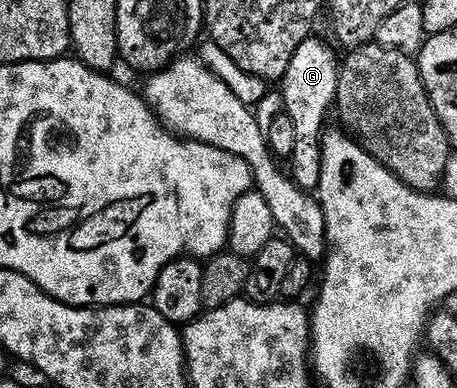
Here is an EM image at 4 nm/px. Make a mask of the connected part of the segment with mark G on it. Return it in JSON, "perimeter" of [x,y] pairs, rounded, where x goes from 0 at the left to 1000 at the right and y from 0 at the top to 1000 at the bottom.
{"perimeter":[[[691,93],[678,95],[654,116],[652,131],[643,134],[643,147],[635,155],[635,168],[613,211],[617,263],[621,268],[617,278],[646,330],[643,392],[630,418],[630,425],[639,433],[639,438],[635,436],[635,456],[646,477],[667,495],[687,495],[698,487],[705,348],[713,325],[709,309],[718,278],[722,284],[733,265],[744,173],[742,152],[737,149],[735,155],[729,129],[696,103],[696,98]]]}

